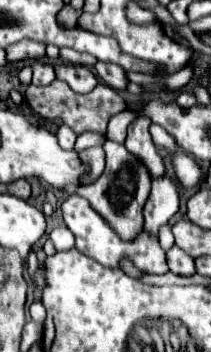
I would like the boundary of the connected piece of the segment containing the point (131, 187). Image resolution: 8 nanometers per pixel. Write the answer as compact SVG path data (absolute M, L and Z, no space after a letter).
M108 139L104 143L104 151L106 151L104 173L98 177L96 183L86 187L76 187L74 193L88 199L98 215L104 215L104 219L108 219L108 225L116 231L116 235L120 235L120 239L124 241L136 239L136 231L140 231L142 227L142 209L150 195L150 175L146 167L126 151L124 145Z

